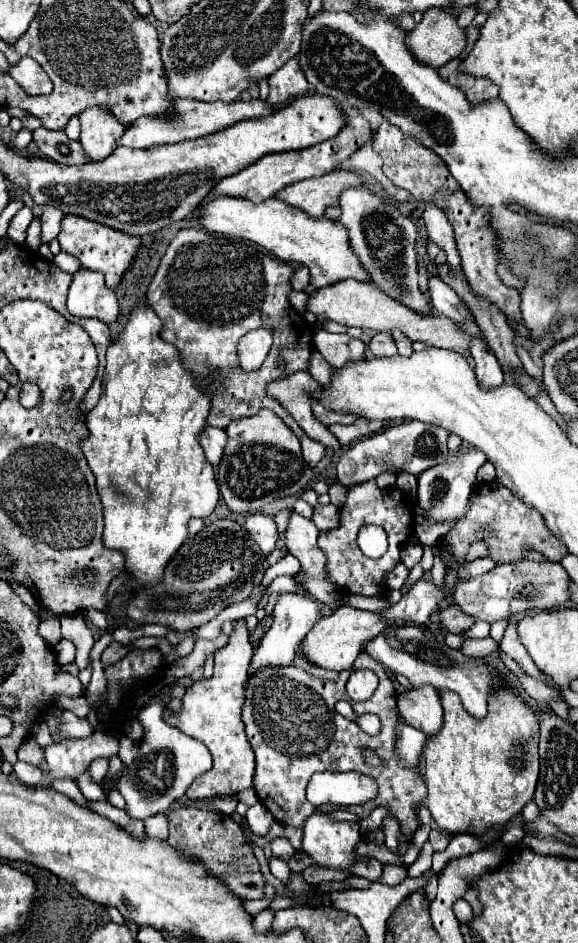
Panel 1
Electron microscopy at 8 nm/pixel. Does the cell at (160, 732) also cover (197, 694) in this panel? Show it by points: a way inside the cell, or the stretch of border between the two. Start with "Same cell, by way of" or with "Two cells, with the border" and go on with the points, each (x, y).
Two cells, with the border (166, 707), (162, 713), (163, 720), (169, 726), (174, 726), (181, 730), (181, 732), (203, 742), (209, 748), (212, 758)

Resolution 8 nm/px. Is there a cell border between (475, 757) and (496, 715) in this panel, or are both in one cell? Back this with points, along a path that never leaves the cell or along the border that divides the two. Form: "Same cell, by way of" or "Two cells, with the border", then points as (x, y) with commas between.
Same cell, by way of (486, 736)

